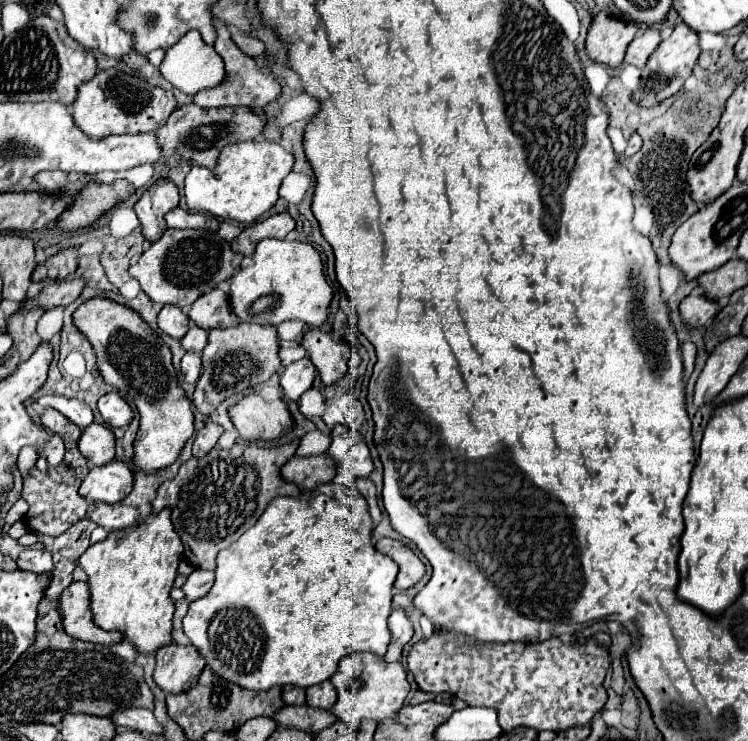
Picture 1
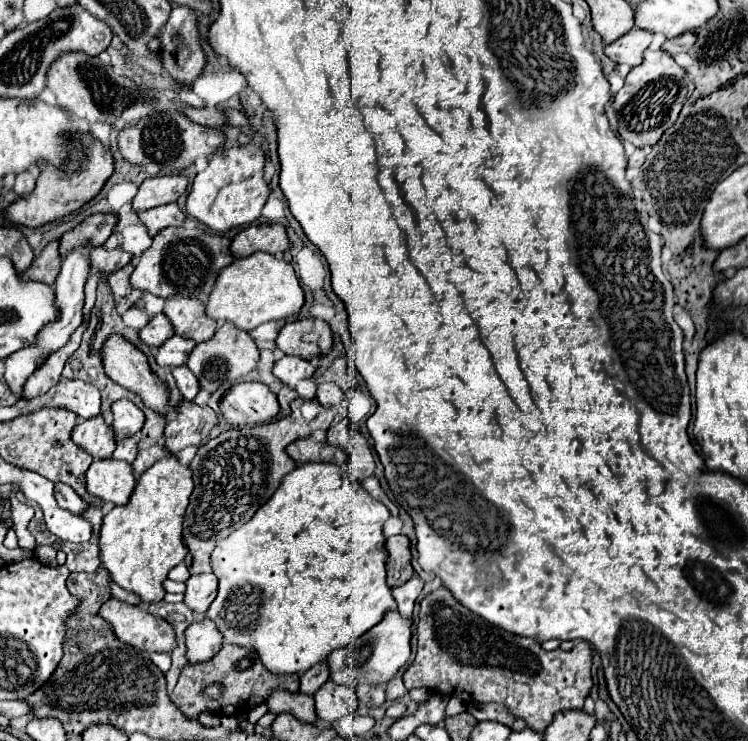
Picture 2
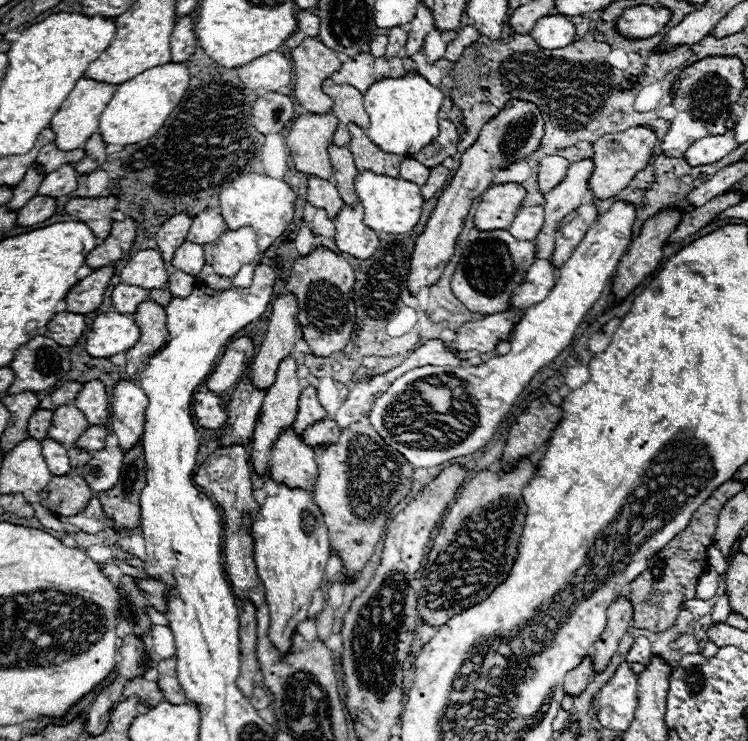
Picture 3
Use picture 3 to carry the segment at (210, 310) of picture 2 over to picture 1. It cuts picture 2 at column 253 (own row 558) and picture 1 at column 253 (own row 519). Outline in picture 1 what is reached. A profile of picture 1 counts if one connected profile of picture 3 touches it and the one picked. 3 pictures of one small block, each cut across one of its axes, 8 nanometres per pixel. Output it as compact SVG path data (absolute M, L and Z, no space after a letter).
M266 238L258 242L252 262L232 276L230 306L240 322L276 326L286 320L302 320L310 328L322 326L328 320L332 302L332 288L322 268L322 258L312 244Z

